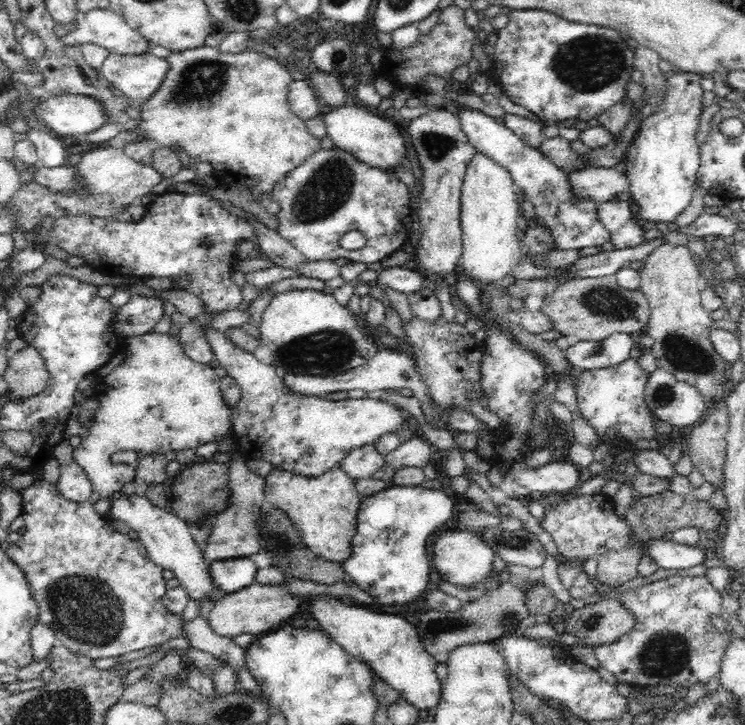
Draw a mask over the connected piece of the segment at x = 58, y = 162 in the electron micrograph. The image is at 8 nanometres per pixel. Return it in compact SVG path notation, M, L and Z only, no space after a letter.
M31 126L26 132L26 138L34 143L38 158L44 167L59 167L67 164L66 148L57 136L51 135L49 131L42 131L40 128Z

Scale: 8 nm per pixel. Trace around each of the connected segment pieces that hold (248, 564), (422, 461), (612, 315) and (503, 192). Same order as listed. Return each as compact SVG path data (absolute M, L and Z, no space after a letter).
M250 557L210 563L210 574L222 593L234 593L254 584L258 567Z
M414 434L408 440L401 442L398 448L385 456L386 464L395 469L404 467L423 468L429 461L430 445L419 434Z
M607 275L598 278L573 278L566 283L558 286L550 296L543 298L540 310L547 315L549 322L552 322L552 328L571 341L579 339L603 339L611 334L626 333L633 336L639 336L648 325L651 309L646 296L640 290L624 290L617 284L614 275Z
M475 152L461 186L461 230L463 252L459 264L472 279L492 284L510 276L522 260L518 251L516 218L522 213L516 200L516 185L501 163L489 155Z

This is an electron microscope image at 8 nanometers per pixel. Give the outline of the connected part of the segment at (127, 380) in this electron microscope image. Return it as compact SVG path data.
M152 331L148 334L141 334L138 336L129 337L127 339L127 348L126 352L128 353L126 360L116 366L115 369L108 374L108 376L104 376L102 381L102 386L104 386L104 392L101 392L98 396L99 406L96 408L96 416L94 416L94 422L90 424L90 434L84 439L84 472L88 475L89 481L92 483L92 492L89 501L91 503L98 502L98 500L102 500L106 498L106 496L112 496L112 494L116 494L116 492L120 492L123 490L124 486L122 486L122 480L124 480L124 476L128 476L130 480L132 480L132 476L130 474L120 474L122 472L122 468L126 468L128 470L128 464L126 463L112 463L110 461L110 456L114 454L114 452L120 452L120 450L135 450L138 452L139 457L143 457L144 455L150 453L166 453L174 451L178 452L179 450L186 449L195 449L197 446L201 444L206 444L207 442L219 442L231 429L231 416L233 414L230 411L230 406L225 401L225 398L222 396L222 391L220 387L220 376L216 374L215 368L212 368L209 364L202 364L199 362L194 362L194 359L191 359L189 355L185 353L185 350L182 349L182 345L180 345L180 341L178 341L178 337L174 335L170 335L169 333L155 333Z

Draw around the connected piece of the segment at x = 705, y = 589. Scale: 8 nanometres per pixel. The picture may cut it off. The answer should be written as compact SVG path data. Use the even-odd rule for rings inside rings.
M671 575L618 594L614 599L635 618L633 629L614 644L592 649L599 666L612 672L619 682L638 688L658 684L679 688L707 684L718 674L729 639L712 625L712 617L722 614L722 594L704 575Z

